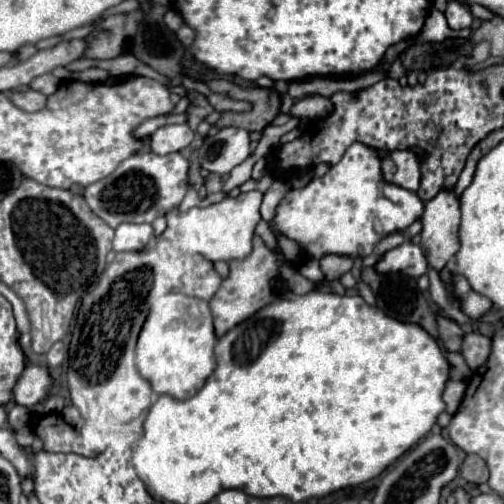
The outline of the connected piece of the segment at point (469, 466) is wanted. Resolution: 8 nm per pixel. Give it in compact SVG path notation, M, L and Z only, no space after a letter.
M468 455L460 467L460 475L470 483L488 481L488 467L478 455Z

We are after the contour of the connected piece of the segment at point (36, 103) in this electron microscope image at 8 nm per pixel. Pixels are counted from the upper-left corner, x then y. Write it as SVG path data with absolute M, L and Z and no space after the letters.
M20 89L20 91L14 91L10 101L24 111L38 111L46 105L46 95L34 89Z

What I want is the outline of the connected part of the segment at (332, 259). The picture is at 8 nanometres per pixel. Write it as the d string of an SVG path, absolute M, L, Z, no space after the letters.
M326 255L320 261L322 273L324 273L324 283L330 281L338 281L344 273L348 273L352 269L354 259L352 257L340 257L340 255Z

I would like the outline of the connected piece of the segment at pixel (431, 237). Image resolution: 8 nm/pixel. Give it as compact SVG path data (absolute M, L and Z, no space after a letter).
M442 189L434 199L426 201L422 213L422 247L428 253L430 265L440 271L446 261L458 251L458 227L460 227L460 203L452 189Z

